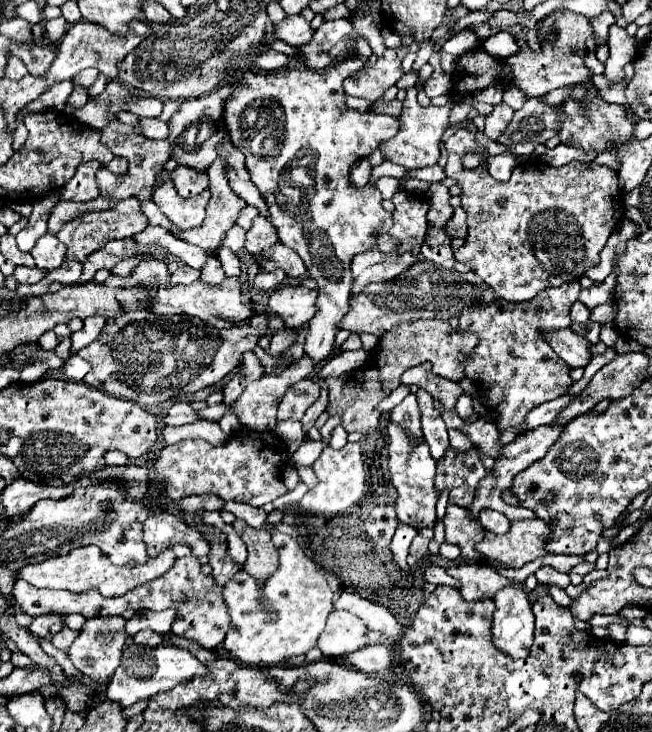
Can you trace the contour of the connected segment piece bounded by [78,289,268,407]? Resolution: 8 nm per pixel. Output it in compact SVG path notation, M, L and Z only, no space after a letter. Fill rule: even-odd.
M124 289L118 293L118 299L126 315L108 319L100 337L78 351L78 355L92 365L82 381L112 397L122 397L144 407L216 385L238 367L246 351L254 351L258 339L268 331L266 315L256 315L246 325L234 323L230 329L218 331L202 319L154 315L146 309L144 295L138 289Z

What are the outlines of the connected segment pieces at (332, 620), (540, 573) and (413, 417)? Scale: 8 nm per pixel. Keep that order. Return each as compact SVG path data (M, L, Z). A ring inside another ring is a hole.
M332 611L316 647L324 657L340 657L368 645L366 625L348 611Z
M540 567L536 573L536 579L538 579L538 583L554 583L554 585L560 585L560 587L566 587L566 585L570 585L570 577L568 577L568 573L560 573L560 571L556 571L554 567Z
M410 393L402 403L396 405L396 407L390 411L390 421L400 423L414 441L422 439L420 411L418 411L418 403L416 403L416 395Z

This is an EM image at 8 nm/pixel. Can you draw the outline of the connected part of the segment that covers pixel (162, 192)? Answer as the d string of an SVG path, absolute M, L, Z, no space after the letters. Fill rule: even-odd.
M166 181L162 185L156 187L154 191L154 203L162 209L162 213L166 217L170 217L170 221L178 227L178 229L190 229L190 227L198 227L204 221L204 207L210 199L210 191L206 189L204 193L190 197L190 199L182 199L172 181Z

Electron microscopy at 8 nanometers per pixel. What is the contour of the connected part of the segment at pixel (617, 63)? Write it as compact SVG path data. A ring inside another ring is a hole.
M614 23L610 25L608 47L610 47L610 57L604 63L606 65L604 75L608 77L608 81L622 81L624 65L630 63L636 55L636 37L630 37L624 27Z

